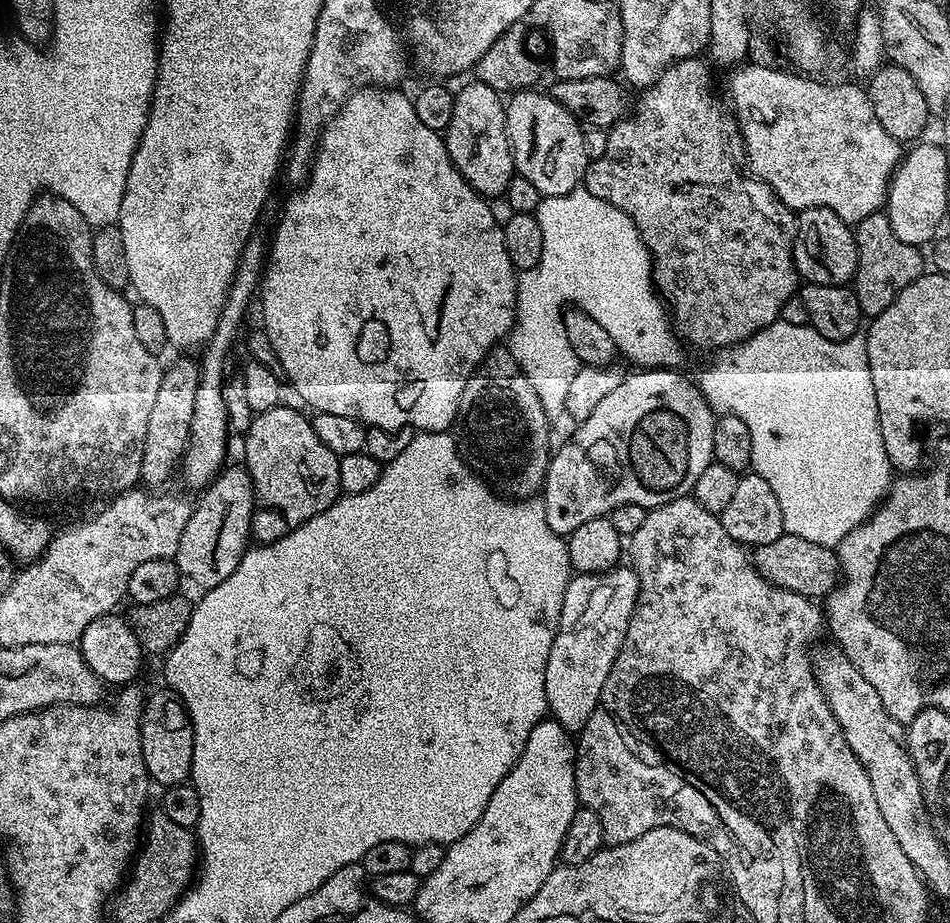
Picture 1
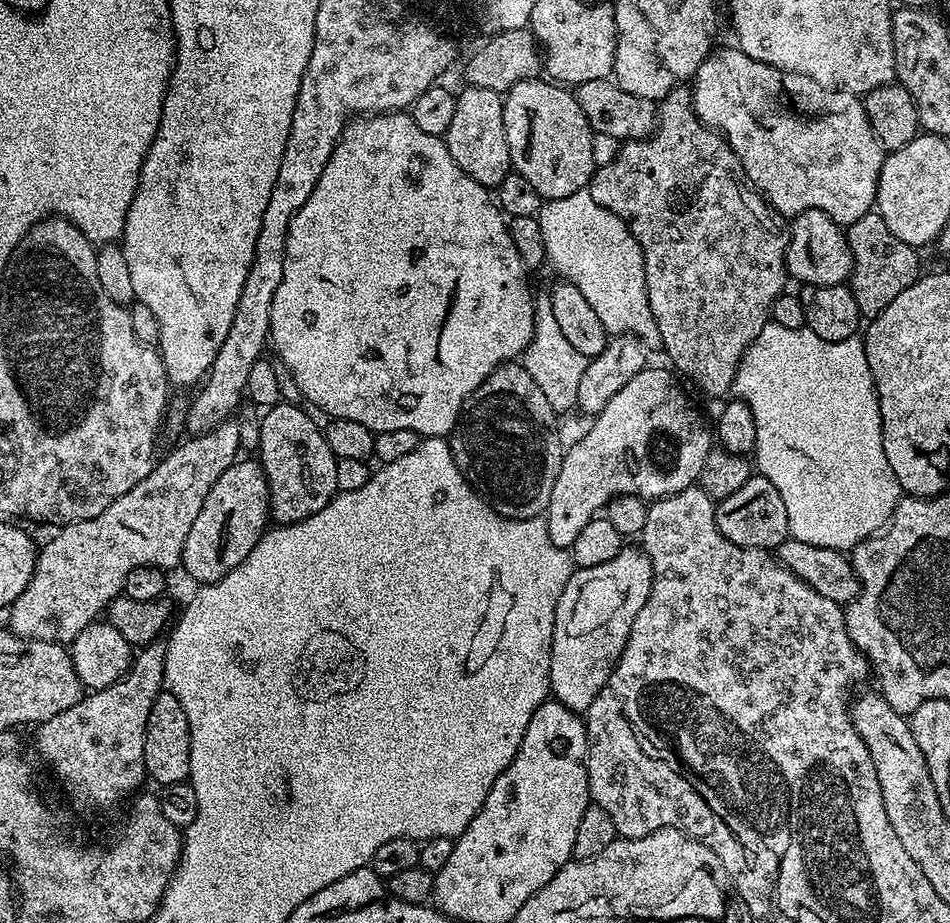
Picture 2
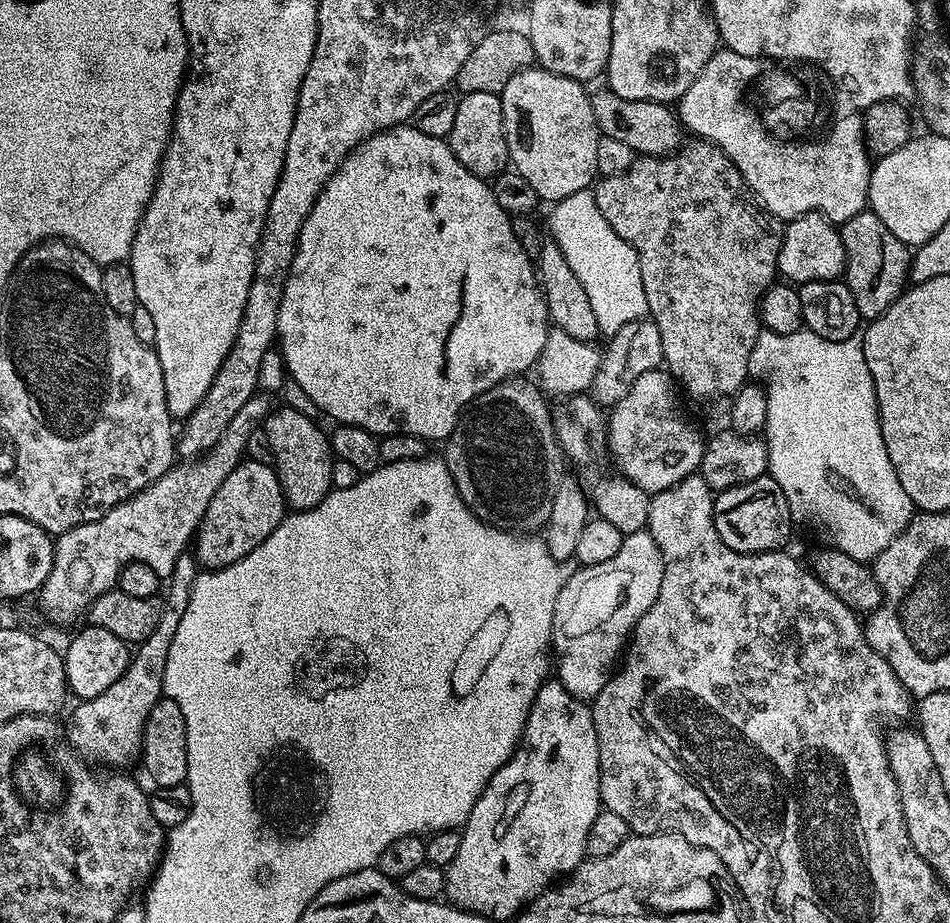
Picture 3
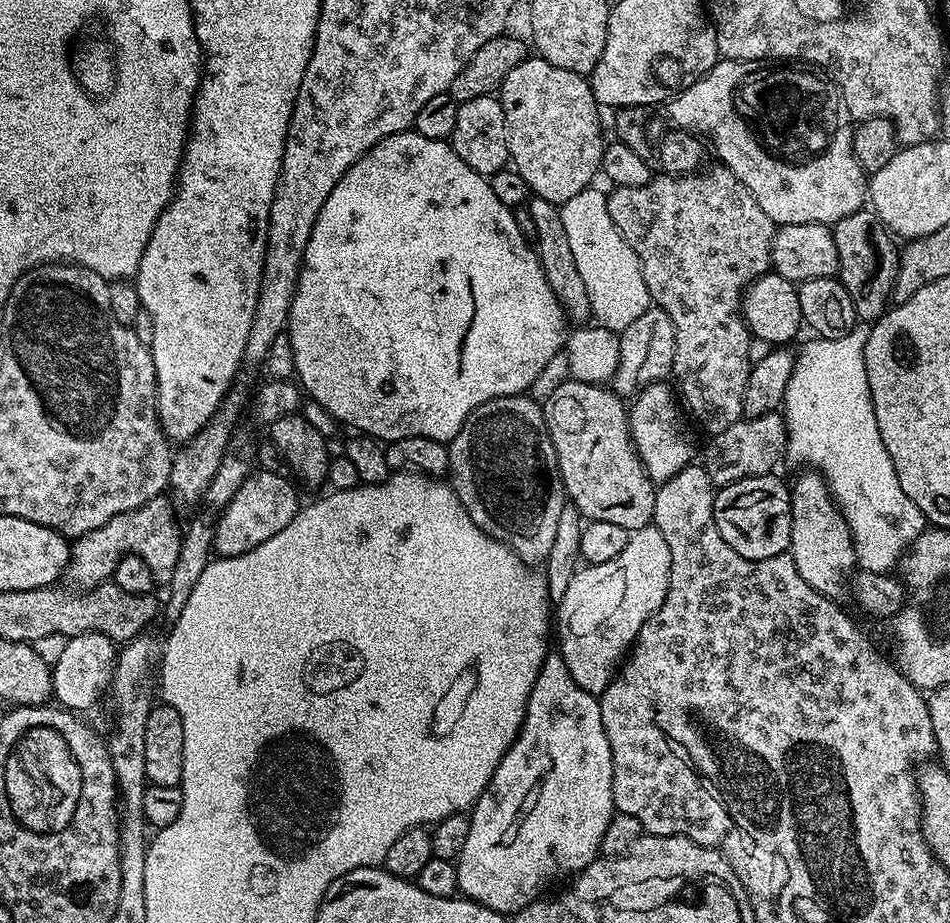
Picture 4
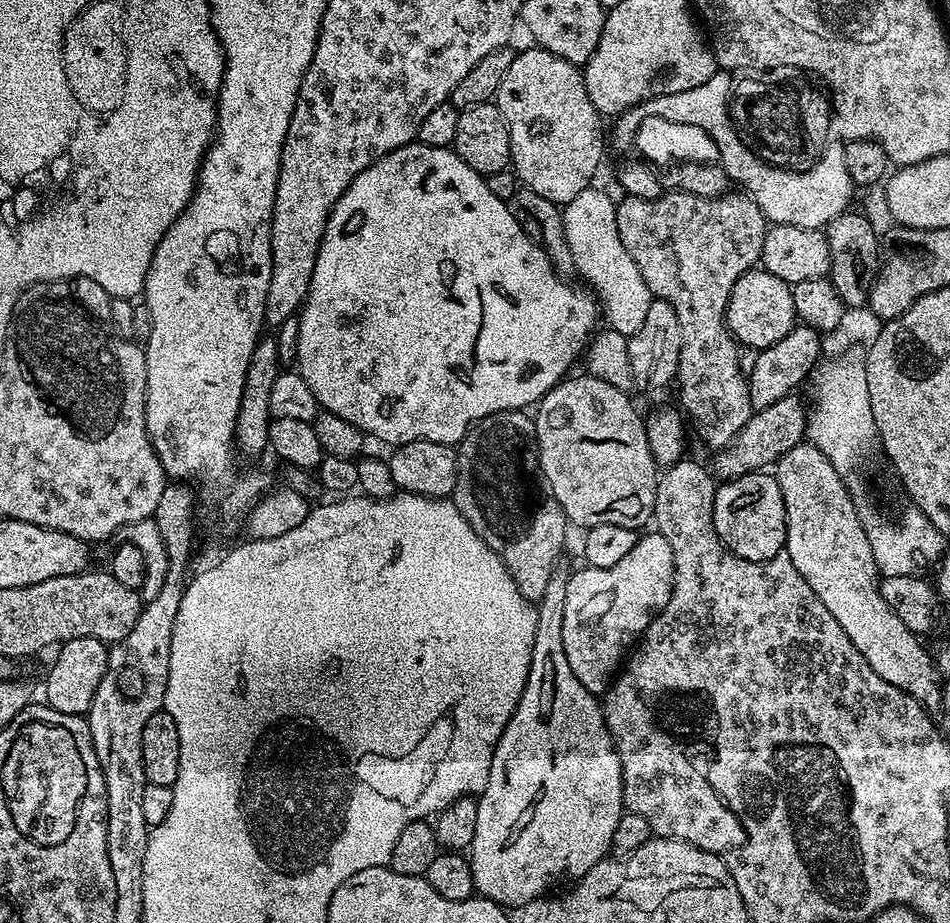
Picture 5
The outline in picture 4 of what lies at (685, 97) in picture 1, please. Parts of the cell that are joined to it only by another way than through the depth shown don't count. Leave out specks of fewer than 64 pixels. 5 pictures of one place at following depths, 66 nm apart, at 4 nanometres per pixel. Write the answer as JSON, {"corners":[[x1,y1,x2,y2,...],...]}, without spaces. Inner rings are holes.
{"corners":[[705,167,703,170,697,170,691,174,656,174,651,177,646,185,616,186,611,189,613,192,609,191,607,193,610,218,622,234,622,238,630,246,630,250,634,250,634,254,638,254,651,303,668,314,670,322,674,322,672,376,674,381,676,380,677,385,675,384,675,387,678,389,679,399,682,401,683,407,690,413,690,416,690,411,692,411,693,418,708,431,708,434,726,430,726,426,734,426,734,422,738,422,744,416,746,378,753,366,753,360,750,359,750,346,754,337,744,321,742,301,745,290,772,267,772,239,775,238,778,227,774,221,766,218,762,206,758,206,758,202,754,202,754,194,750,194,750,190,746,190,746,186,742,186,742,182,738,182,738,178,734,178,734,174,730,174,728,168,715,167,708,169]]}

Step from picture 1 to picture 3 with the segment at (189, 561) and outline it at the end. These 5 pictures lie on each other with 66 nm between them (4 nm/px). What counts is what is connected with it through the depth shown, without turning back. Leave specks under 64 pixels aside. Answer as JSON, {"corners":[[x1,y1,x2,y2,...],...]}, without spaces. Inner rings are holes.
{"corners":[[247,458,241,460,230,474,226,474,226,482,218,486,210,498,210,506,206,506,206,514,200,519,194,537,197,565,204,570,215,570,246,558,254,546,266,542,266,538,274,534,285,518,286,501,275,467]]}

